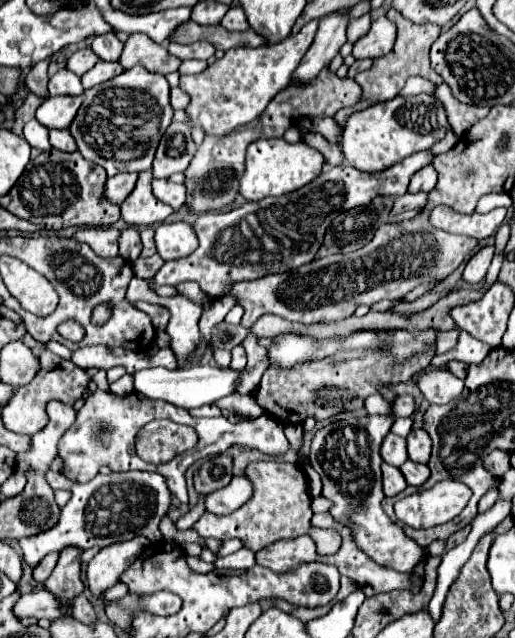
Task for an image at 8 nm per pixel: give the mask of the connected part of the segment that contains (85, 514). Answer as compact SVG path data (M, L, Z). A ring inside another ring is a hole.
M127 471L127 473L111 473L111 475L97 475L89 483L73 485L69 489L73 493L71 501L63 507L59 523L49 529L49 533L17 539L23 559L35 567L45 555L77 547L81 551L89 547L107 547L113 543L129 541L137 535L145 535L151 541L159 541L159 519L167 513L171 493L165 489L165 479L159 473L147 471Z

